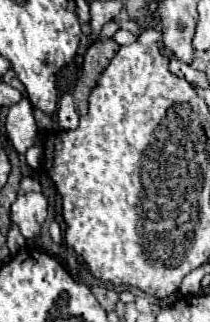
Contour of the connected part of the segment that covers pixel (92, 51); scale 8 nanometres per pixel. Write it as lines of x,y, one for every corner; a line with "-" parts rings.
106,39
106,41
96,41
94,45
88,47
88,53
84,57
84,65
82,65
82,75
74,87
74,99
76,99
76,111
78,115
86,115
88,111
88,95
90,91
96,87
98,77
102,75
102,71
108,67
110,59
116,55
118,51
118,43
114,39

